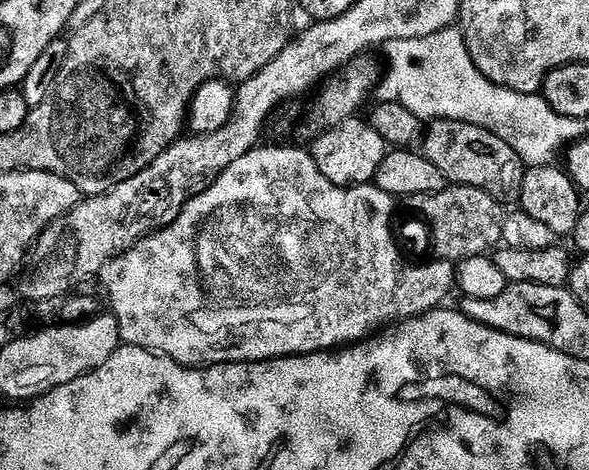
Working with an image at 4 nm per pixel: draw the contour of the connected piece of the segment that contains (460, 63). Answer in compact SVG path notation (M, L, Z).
M447 27L429 36L413 37L410 40L395 38L386 43L389 70L384 73L376 86L376 99L383 104L399 103L411 110L416 116L425 122L441 120L461 121L471 123L471 114L463 114L463 110L495 110L505 108L503 106L503 94L495 94L495 87L491 88L489 79L480 70L471 70L476 66L475 61L469 56L468 46L465 44L463 31L458 27Z

